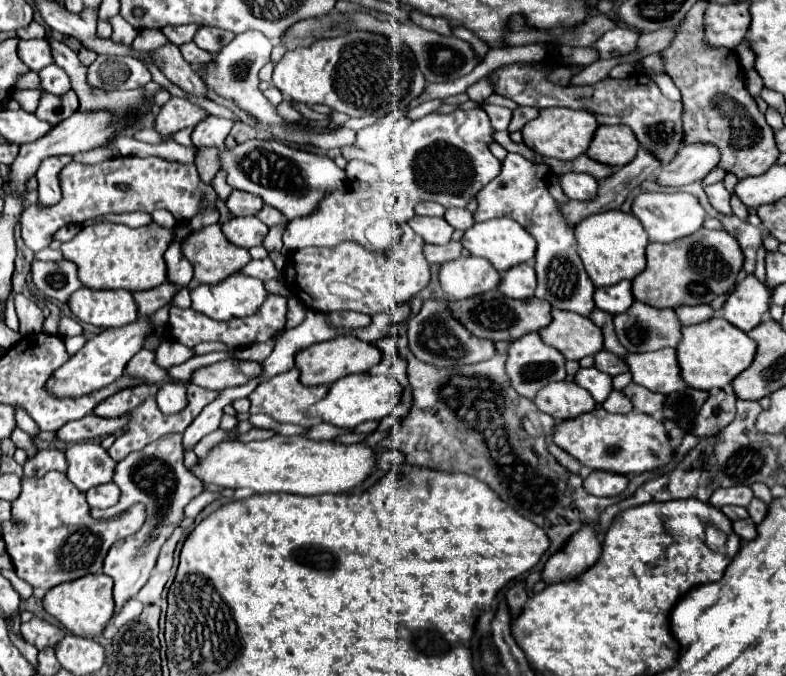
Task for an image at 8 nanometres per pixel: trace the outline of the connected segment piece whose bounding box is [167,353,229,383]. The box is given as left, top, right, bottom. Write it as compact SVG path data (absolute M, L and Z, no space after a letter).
M207 353L207 355L193 357L193 359L189 359L189 361L181 363L181 365L175 365L175 367L169 369L167 373L169 373L169 377L171 377L173 381L183 381L183 383L187 383L187 381L191 379L191 375L193 375L195 369L205 367L205 365L213 365L213 363L223 361L223 359L229 359L229 353Z

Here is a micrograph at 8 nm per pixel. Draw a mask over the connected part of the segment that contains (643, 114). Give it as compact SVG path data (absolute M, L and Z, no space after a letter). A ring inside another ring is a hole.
M507 65L499 73L493 75L495 93L513 99L519 105L545 109L545 107L571 107L571 109L585 109L597 117L599 125L627 125L635 133L641 149L653 153L661 165L673 161L679 149L685 145L683 137L683 105L679 101L667 99L657 83L647 77L645 73L637 71L625 79L611 79L605 77L595 85L585 87L559 87L545 79L547 73L525 67L525 65ZM619 121L619 123L611 123Z

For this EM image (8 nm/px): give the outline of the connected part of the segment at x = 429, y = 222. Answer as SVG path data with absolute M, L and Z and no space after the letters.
M415 215L407 223L409 223L409 227L413 231L417 231L423 237L425 243L445 245L445 243L451 241L453 227L449 227L443 217L421 217L421 215Z

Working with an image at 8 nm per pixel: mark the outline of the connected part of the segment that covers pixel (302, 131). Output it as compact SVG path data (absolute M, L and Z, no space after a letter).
M245 31L245 33L237 35L229 45L225 45L225 49L221 49L211 63L207 63L203 69L195 69L195 73L201 77L201 81L211 91L215 91L219 97L223 97L227 101L233 101L241 111L251 115L257 121L257 127L255 127L257 131L267 133L277 141L285 141L289 145L313 145L313 147L321 147L321 149L337 149L337 147L351 145L355 141L355 131L349 127L335 127L325 133L309 133L307 125L289 123L289 121L281 119L277 109L267 101L267 97L259 89L259 83L261 83L259 69L269 61L271 49L273 49L273 43L263 33Z

